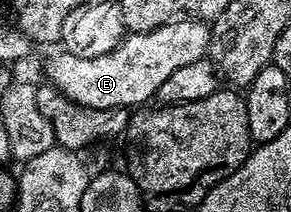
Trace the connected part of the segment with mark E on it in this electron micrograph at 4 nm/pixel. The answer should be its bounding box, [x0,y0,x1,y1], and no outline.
[46,20,211,111]

